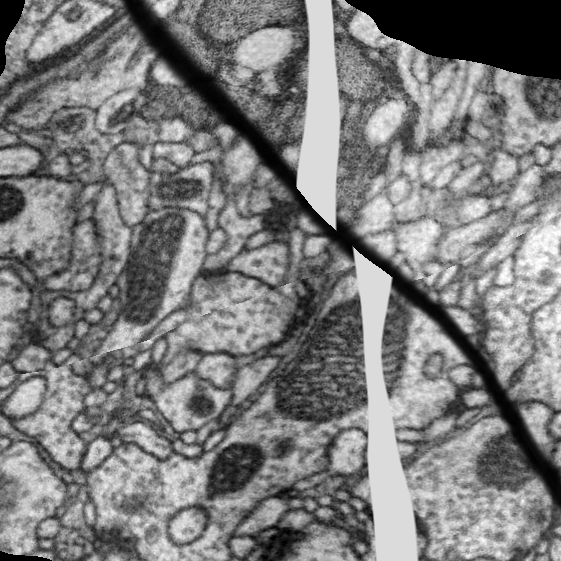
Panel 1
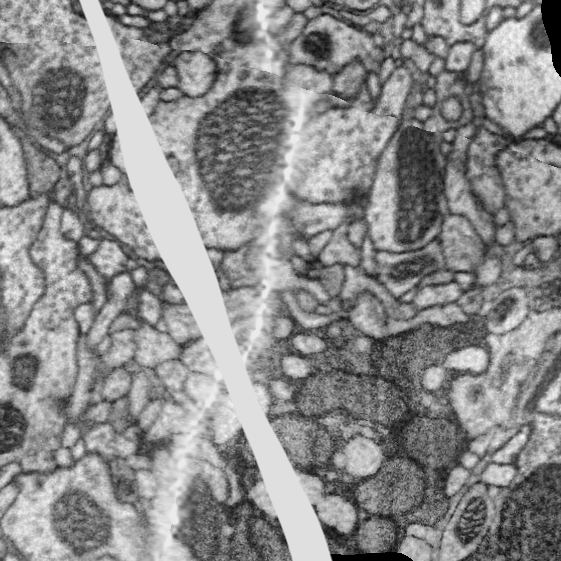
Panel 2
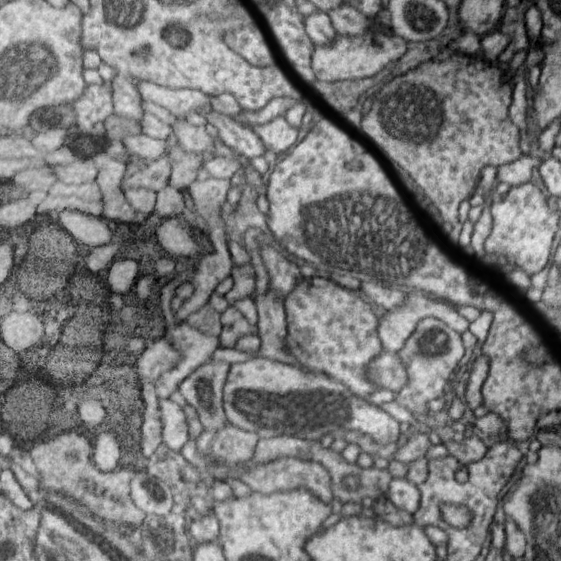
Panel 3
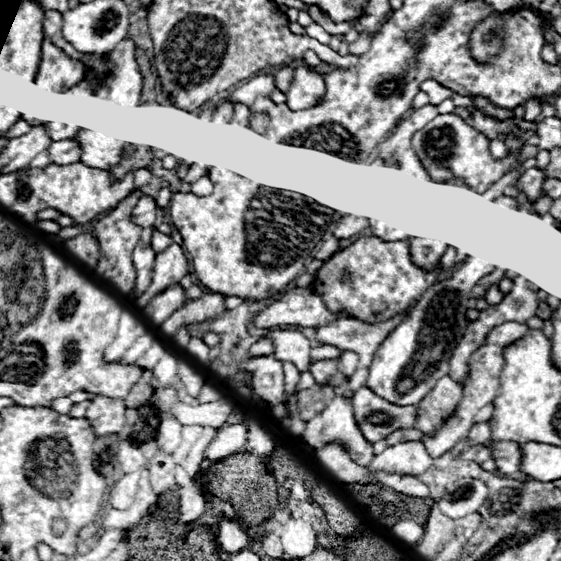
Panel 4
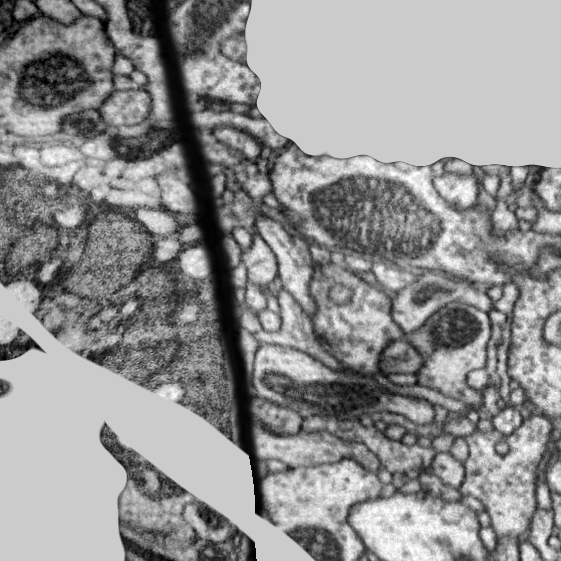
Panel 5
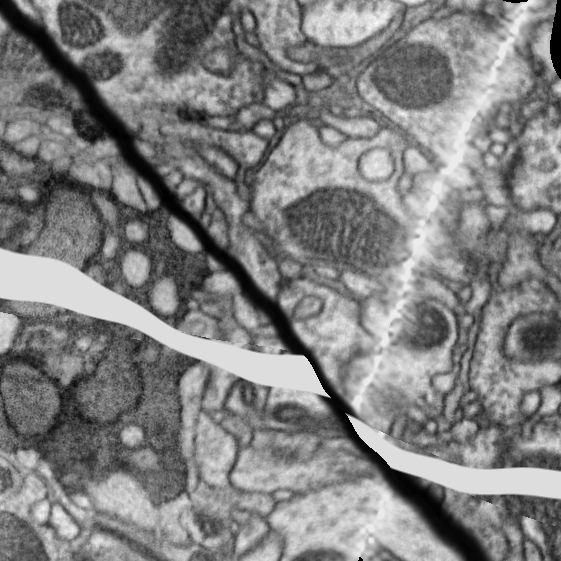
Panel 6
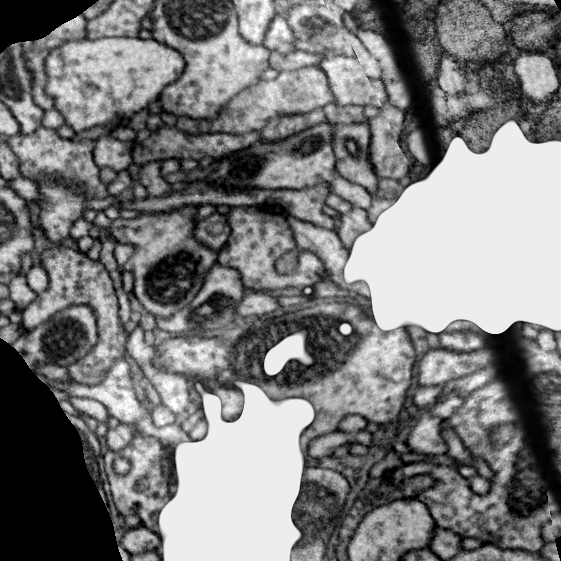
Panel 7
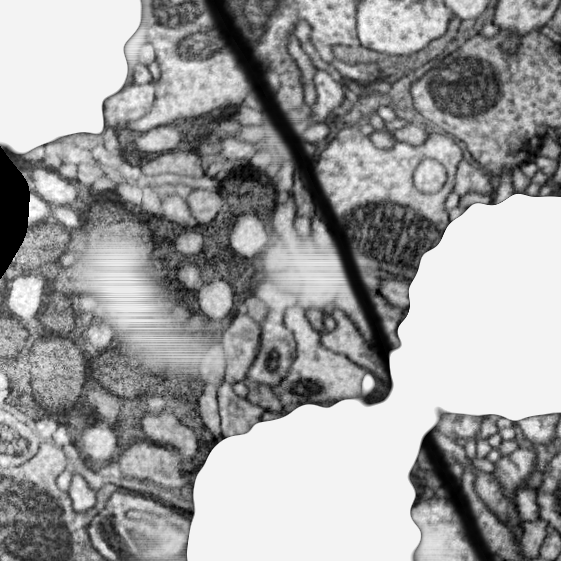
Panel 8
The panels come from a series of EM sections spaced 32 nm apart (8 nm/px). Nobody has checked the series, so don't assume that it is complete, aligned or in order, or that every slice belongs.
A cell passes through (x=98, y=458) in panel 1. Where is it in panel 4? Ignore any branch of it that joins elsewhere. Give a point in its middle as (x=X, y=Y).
(x=533, y=110)

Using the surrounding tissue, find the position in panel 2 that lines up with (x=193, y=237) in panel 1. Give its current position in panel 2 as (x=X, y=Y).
(x=383, y=227)

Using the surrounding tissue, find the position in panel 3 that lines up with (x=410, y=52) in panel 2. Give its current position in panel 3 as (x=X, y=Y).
(x=415, y=440)

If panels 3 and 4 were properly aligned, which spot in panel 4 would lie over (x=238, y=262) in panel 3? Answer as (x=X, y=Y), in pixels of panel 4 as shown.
(x=274, y=349)

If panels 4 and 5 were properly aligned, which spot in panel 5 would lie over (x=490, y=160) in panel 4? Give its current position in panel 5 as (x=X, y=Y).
(x=460, y=379)

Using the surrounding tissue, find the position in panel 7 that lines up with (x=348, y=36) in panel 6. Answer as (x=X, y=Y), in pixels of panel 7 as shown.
(x=376, y=519)

